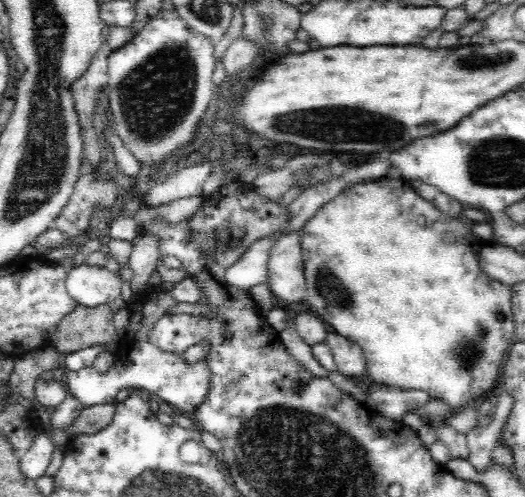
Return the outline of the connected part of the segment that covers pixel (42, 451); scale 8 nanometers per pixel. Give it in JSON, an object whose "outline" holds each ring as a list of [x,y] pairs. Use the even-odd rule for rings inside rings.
{"outline":[[[47,431],[40,432],[33,445],[24,453],[18,455],[20,471],[23,476],[33,481],[42,477],[54,447],[48,439]]]}

